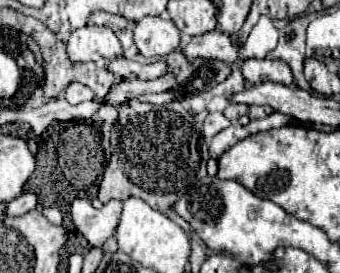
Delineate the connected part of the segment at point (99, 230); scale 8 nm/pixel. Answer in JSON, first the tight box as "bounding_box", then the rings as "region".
{"bounding_box":[71,199,121,247],"region":[[[75,199],[71,203],[71,219],[77,231],[89,241],[93,247],[101,247],[107,237],[113,235],[121,215],[121,201],[113,199],[105,203],[101,209],[95,209],[93,205],[83,205],[81,199]]]}

